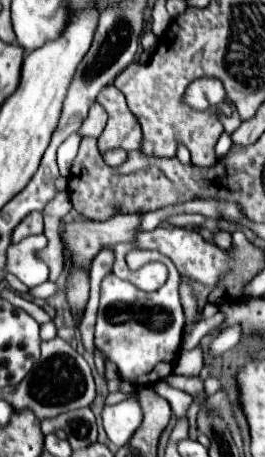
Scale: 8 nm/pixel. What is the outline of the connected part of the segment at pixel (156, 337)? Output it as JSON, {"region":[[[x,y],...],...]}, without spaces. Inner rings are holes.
{"region":[[[131,251],[127,255],[129,265],[145,265],[149,261],[161,261],[169,269],[169,281],[153,291],[145,293],[131,285],[129,281],[117,279],[109,273],[101,283],[101,303],[95,325],[95,345],[119,365],[119,375],[125,381],[137,385],[153,385],[165,379],[173,371],[175,355],[181,349],[185,313],[179,299],[179,281],[181,275],[175,269],[169,257],[163,257],[157,251]]]}

